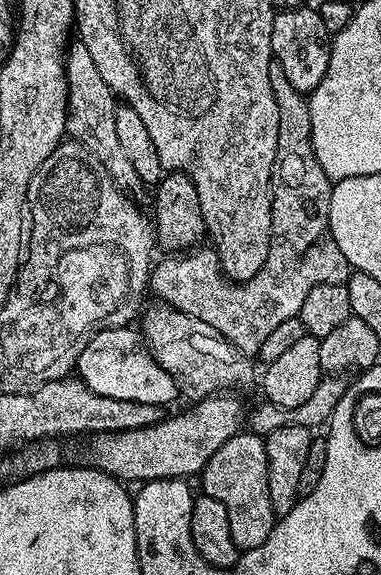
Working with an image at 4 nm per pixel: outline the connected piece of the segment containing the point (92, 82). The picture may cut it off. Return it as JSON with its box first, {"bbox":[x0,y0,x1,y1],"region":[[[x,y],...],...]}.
{"bbox":[65,43,140,191],"region":[[[75,43],[68,48],[65,58],[67,74],[67,137],[80,141],[97,160],[103,164],[102,172],[110,177],[120,189],[131,191],[134,185],[140,184],[139,176],[133,171],[129,159],[125,159],[125,151],[121,151],[121,143],[117,140],[115,124],[115,92],[101,79],[101,71],[97,71],[97,63],[89,56],[89,47]]]}

